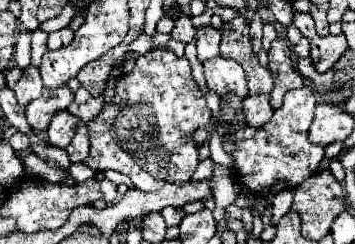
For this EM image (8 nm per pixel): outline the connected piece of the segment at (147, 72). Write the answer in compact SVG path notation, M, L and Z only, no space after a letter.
M166 49L150 51L138 59L132 73L122 75L116 81L116 97L112 99L112 103L104 105L104 109L88 123L90 155L84 163L92 171L120 171L140 191L158 191L166 183L184 185L192 179L196 165L200 163L194 131L204 127L210 119L212 113L206 105L206 99L192 79L190 61L186 57L176 57Z

